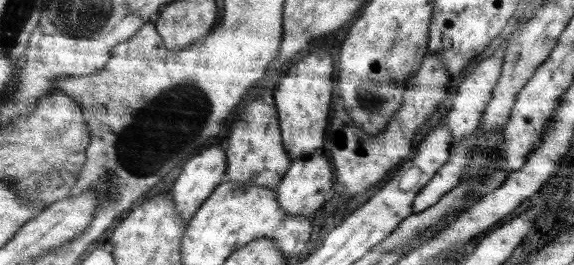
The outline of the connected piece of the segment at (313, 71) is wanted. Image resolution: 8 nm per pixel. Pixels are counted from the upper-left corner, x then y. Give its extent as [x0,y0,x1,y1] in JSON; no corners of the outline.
[274,50,333,160]

